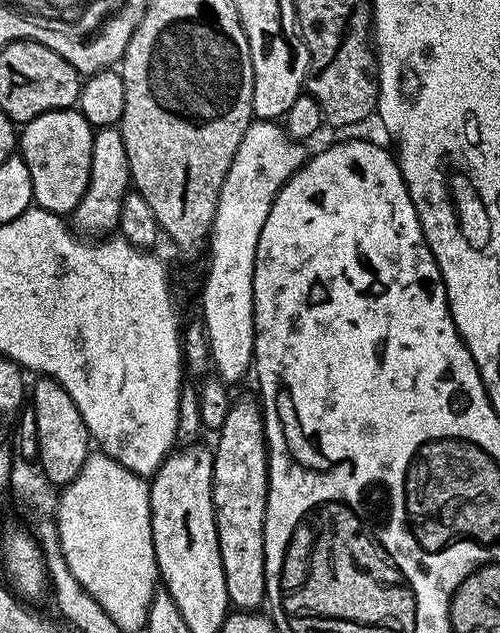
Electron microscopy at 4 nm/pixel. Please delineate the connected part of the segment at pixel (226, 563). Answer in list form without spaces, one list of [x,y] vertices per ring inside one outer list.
[[[234,400],[216,437],[217,445],[213,449],[213,510],[227,595],[234,610],[257,611],[267,601],[265,516],[269,494],[269,449],[265,445],[265,421],[261,418],[260,404],[256,400]]]

